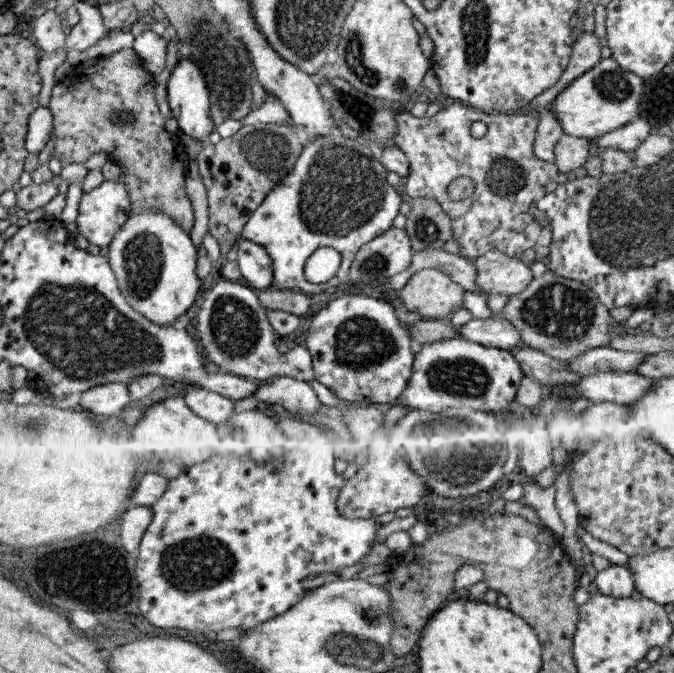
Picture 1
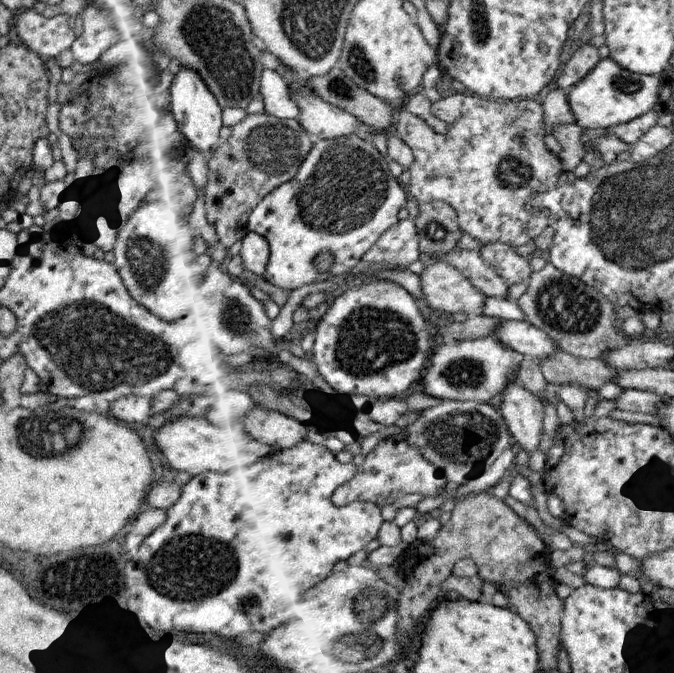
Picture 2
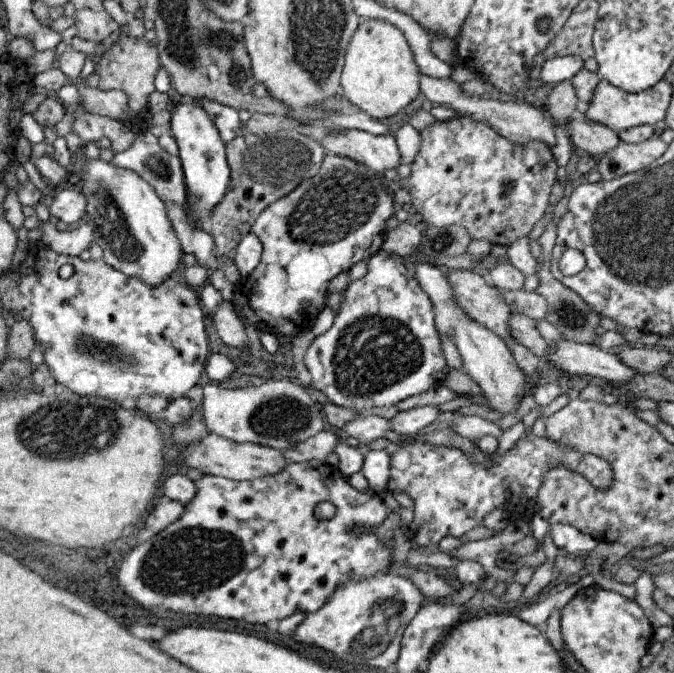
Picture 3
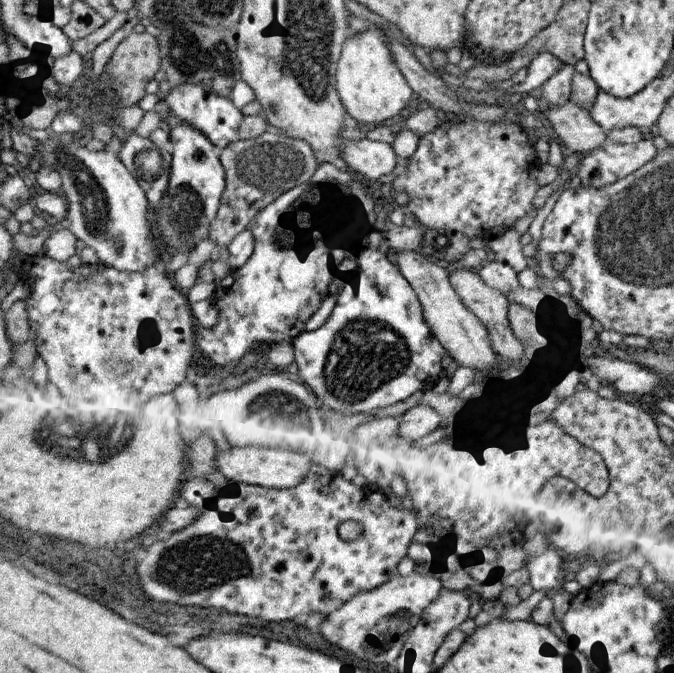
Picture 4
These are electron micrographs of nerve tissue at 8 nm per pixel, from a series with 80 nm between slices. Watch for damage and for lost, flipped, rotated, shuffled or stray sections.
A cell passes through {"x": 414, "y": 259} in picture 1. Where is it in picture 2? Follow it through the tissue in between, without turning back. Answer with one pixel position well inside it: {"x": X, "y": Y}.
{"x": 469, "y": 263}

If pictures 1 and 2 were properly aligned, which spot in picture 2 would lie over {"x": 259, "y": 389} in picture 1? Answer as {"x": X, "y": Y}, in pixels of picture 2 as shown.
{"x": 264, "y": 383}

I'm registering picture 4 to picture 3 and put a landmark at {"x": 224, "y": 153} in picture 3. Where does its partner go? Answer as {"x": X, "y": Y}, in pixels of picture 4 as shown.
{"x": 218, "y": 152}

